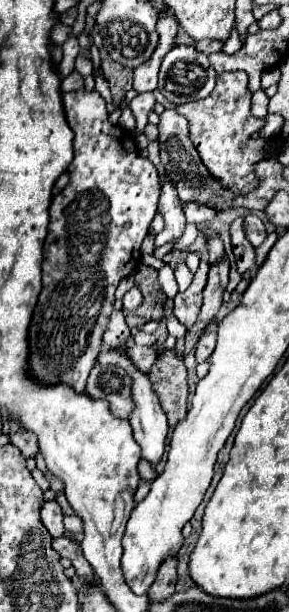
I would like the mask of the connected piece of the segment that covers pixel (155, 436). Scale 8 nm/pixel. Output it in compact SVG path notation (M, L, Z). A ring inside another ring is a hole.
M102 347L102 353L98 355L98 363L102 367L108 367L108 365L120 367L132 379L134 409L130 413L130 425L132 425L132 431L134 431L134 439L142 449L142 457L148 459L152 465L156 465L160 461L162 453L164 453L164 443L166 443L166 435L168 435L168 421L166 421L166 413L160 407L160 401L156 397L156 393L152 391L152 385L148 381L148 373L140 373L140 369L130 361L130 357L126 355L124 349L106 349L106 347Z

